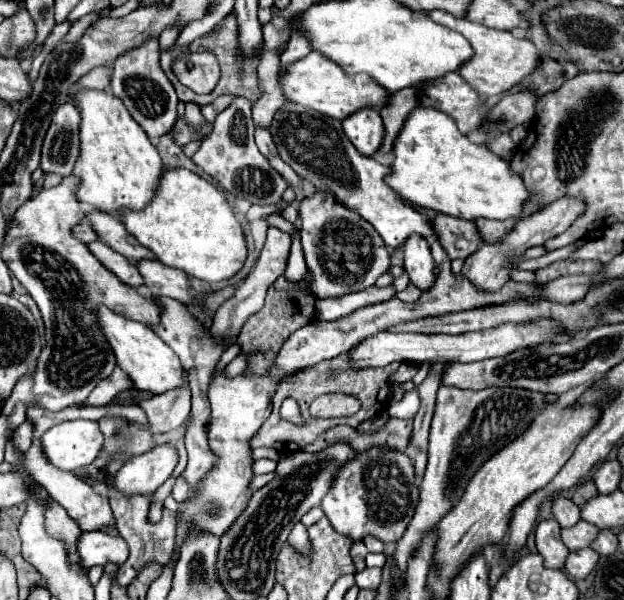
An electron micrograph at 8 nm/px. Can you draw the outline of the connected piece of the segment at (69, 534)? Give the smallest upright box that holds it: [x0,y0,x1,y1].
[45,502,81,562]

